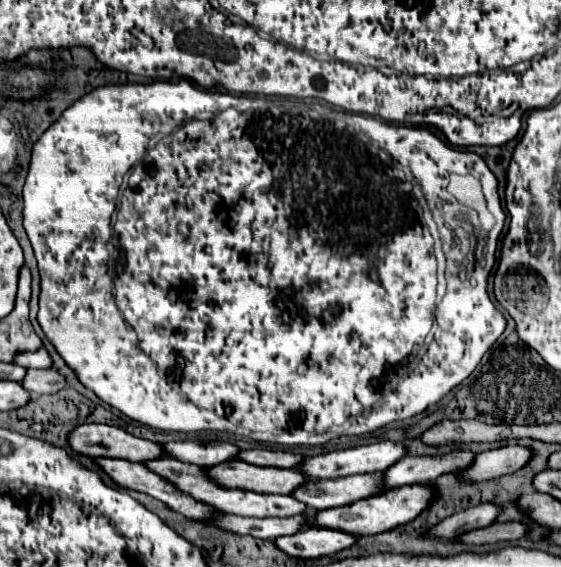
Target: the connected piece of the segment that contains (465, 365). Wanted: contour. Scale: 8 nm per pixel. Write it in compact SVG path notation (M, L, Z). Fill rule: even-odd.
M182 79L182 81L156 81L156 83L148 83L148 85L138 85L138 83L132 83L132 85L106 85L106 87L94 89L92 93L84 95L82 99L78 99L72 107L68 107L66 113L62 113L62 117L60 117L60 119L58 119L58 121L56 121L56 123L40 137L40 141L34 145L34 149L32 149L32 161L30 161L30 169L28 169L28 177L26 177L26 185L24 185L24 191L22 191L22 193L24 193L24 229L26 229L32 247L34 247L40 277L42 277L42 291L40 291L39 295L37 320L40 327L42 327L42 331L46 333L48 341L56 347L56 351L62 355L62 359L66 361L66 365L72 367L72 369L78 373L80 381L82 381L88 389L92 389L92 391L94 391L102 401L106 401L108 405L120 409L124 415L128 415L128 417L134 419L134 421L140 421L140 423L148 425L148 427L154 427L155 430L184 433L198 431L230 431L230 433L236 433L236 435L246 435L246 437L256 439L256 441L270 441L270 443L282 443L282 445L294 445L294 437L298 437L298 445L322 445L322 429L326 429L326 425L330 425L330 421L338 421L338 435L362 435L362 433L380 429L380 427L384 427L384 425L388 425L388 423L404 421L404 419L408 419L408 417L412 417L412 415L422 413L426 407L438 403L448 391L452 391L460 381L464 381L464 379L476 369L476 365L480 363L482 355L484 355L484 353L488 351L488 347L502 335L502 331L504 331L504 327L506 327L504 315L494 307L494 303L490 301L490 297L488 297L488 293L486 293L486 285L488 285L486 277L488 277L488 273L490 273L490 271L488 271L488 269L490 269L490 259L488 259L488 267L484 267L484 271L472 271L472 269L474 269L474 261L476 261L476 259L474 259L474 253L470 255L470 253L446 251L446 249L444 249L446 261L448 261L446 269L460 269L460 271L468 271L468 273L446 271L448 289L446 289L444 299L442 299L442 301L438 303L438 307L436 307L436 257L434 257L434 251L432 251L434 241L432 241L428 229L424 227L424 221L422 221L422 209L420 209L420 205L418 205L418 201L416 201L416 197L414 197L414 193L412 193L412 183L408 183L408 179L406 179L406 175L404 175L404 171L402 171L402 165L404 165L404 167L410 167L414 179L416 179L418 185L422 187L422 193L424 193L428 205L430 205L430 211L432 211L432 215L434 215L434 219L436 219L436 223L438 223L442 235L448 235L448 225L446 225L446 223L448 223L448 211L450 211L450 193L448 193L446 187L448 187L450 173L474 175L474 177L482 183L482 187L484 187L484 197L486 197L486 207L490 209L490 213L492 213L494 219L496 219L494 229L492 229L492 231L488 233L488 237L486 237L488 257L490 257L490 253L492 253L492 255L496 253L498 237L500 237L502 227L504 227L504 221L506 221L506 215L504 215L504 211L502 211L502 207L500 207L500 199L498 199L498 181L496 181L494 173L488 169L488 165L484 163L484 159L482 159L480 155L470 153L470 151L460 151L460 149L456 149L456 147L452 147L452 145L446 145L438 135L434 135L432 131L428 131L428 129L424 129L424 127L394 125L394 122L389 123L379 117L373 116L362 117L362 115L360 115L358 119L360 119L360 127L362 127L364 133L358 129L358 123L354 121L354 115L352 115L352 113L336 111L336 109L332 109L332 107L328 107L328 105L324 105L324 103L318 103L318 101L314 101L314 99L298 101L298 99L284 99L284 97L250 97L250 101L246 101L246 105L244 105L244 97L234 97L234 95L228 95L228 93L216 93L216 91L204 91L204 89L192 85L190 81L184 81L184 79ZM158 133L160 133L160 135L170 135L170 137L160 137L160 141L154 141L154 145L150 145L150 149L148 149L150 139L158 137ZM128 171L130 171L130 177L128 177L128 189L126 189L124 195L122 195L122 203L120 203L120 209L118 209L118 219L116 219L116 225L114 225L114 233L118 235L120 247L118 247L118 253L116 253L116 257L114 258L114 277L110 277L108 239L110 239L110 235L112 235L112 213L114 213L114 209L116 209L116 195L118 195L118 189L120 189L122 179L124 179L124 175L126 175ZM322 173L324 173L324 175L330 175L330 177L332 177L332 175L342 175L342 193L346 193L346 199L344 199L344 197L342 197L342 199L340 199L340 197L326 197L324 189L318 189L318 183L320 183L320 181L316 181L316 177L322 177ZM434 317L436 317L436 331L434 331L434 337L432 337L432 341L430 341L430 345L428 345L424 357L414 357L414 353L422 353L422 349L424 349L422 345L424 345L426 335L428 335L430 329L432 329Z

